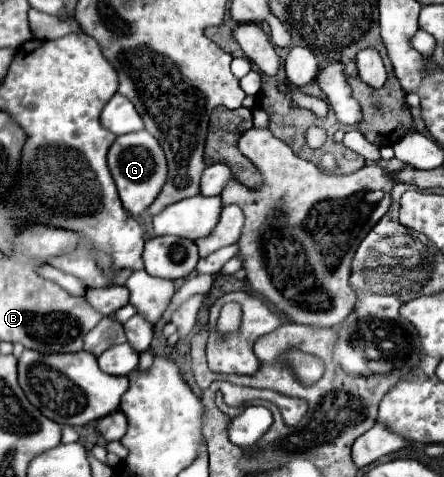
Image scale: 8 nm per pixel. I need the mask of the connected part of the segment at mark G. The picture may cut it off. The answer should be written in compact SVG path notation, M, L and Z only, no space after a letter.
M145 129L129 133L129 135L119 135L113 141L113 145L109 147L107 165L109 165L111 177L117 185L121 203L131 215L139 215L141 211L145 211L151 205L151 201L157 197L157 193L161 191L165 177L167 177L165 153L159 147L157 139L153 135L149 135Z

